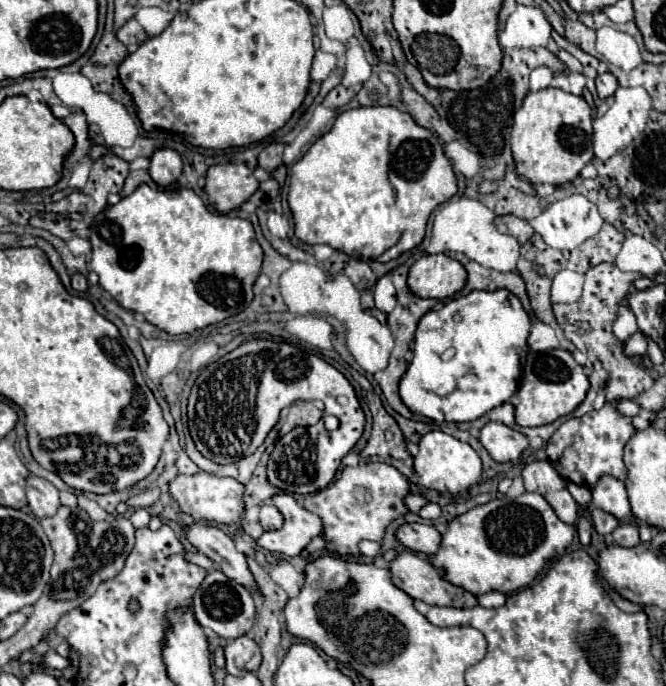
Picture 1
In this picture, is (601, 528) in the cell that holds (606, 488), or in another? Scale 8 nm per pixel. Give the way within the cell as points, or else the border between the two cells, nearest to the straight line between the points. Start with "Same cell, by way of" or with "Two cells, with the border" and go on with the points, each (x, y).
Two cells, with the border (591, 507), (599, 508), (601, 509), (601, 511), (605, 511), (605, 513), (613, 515), (613, 517), (616, 517), (620, 521), (620, 524)

